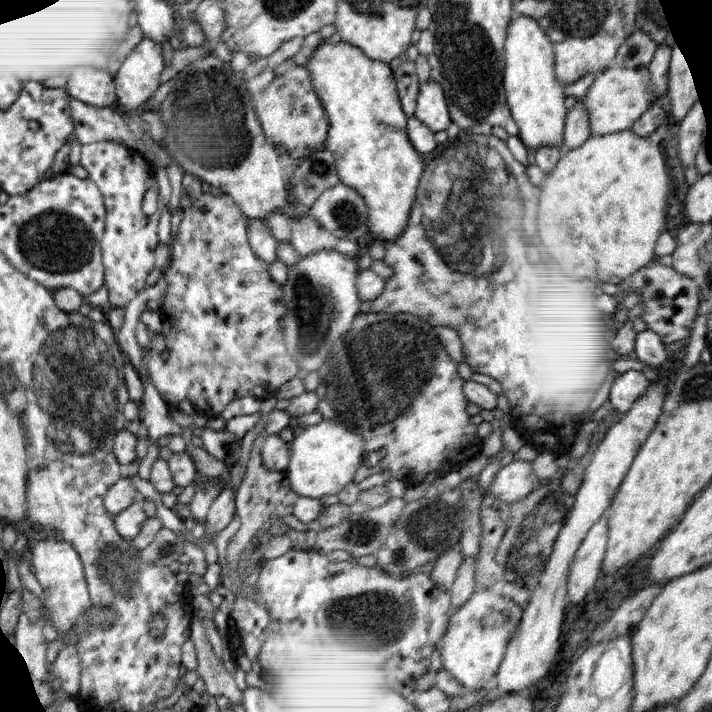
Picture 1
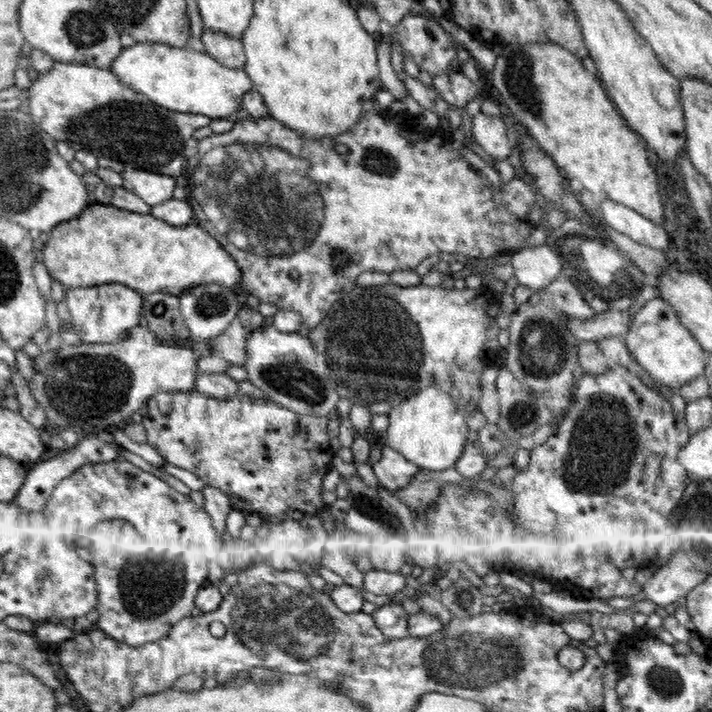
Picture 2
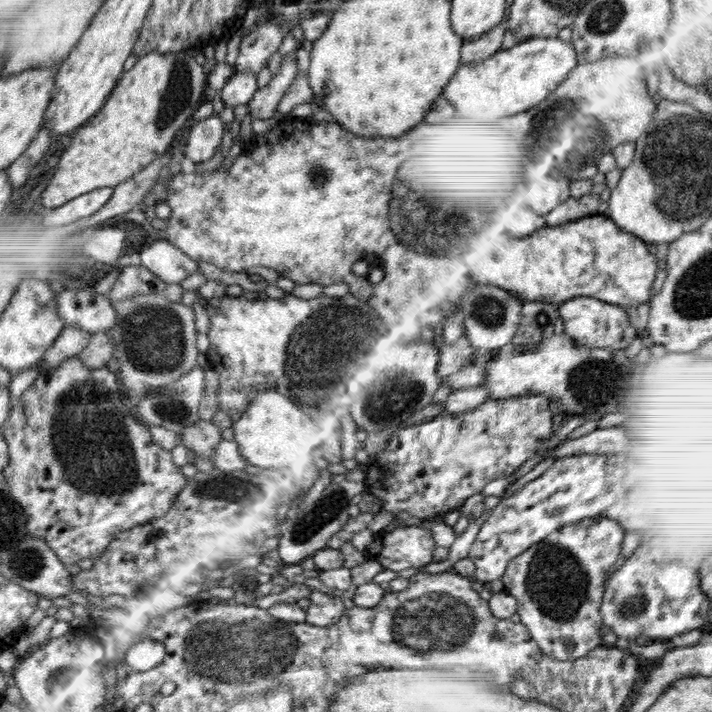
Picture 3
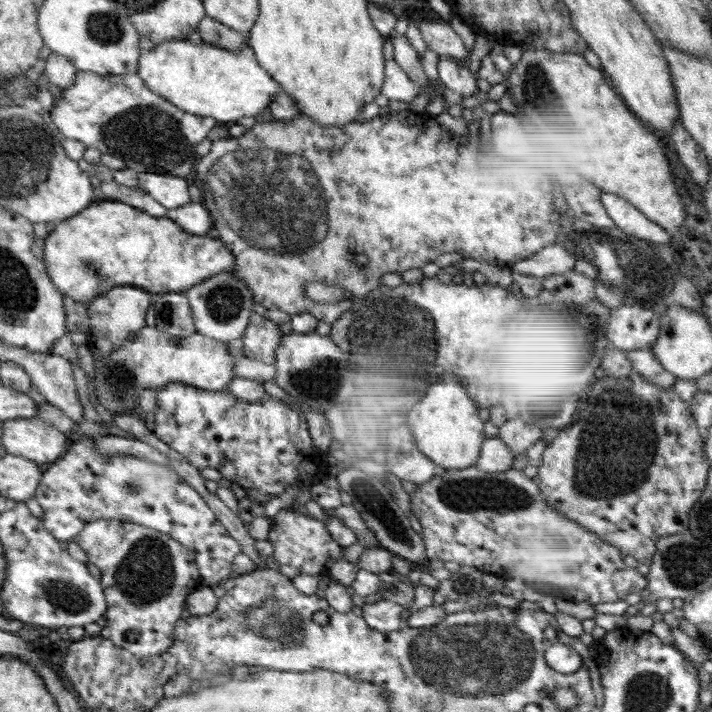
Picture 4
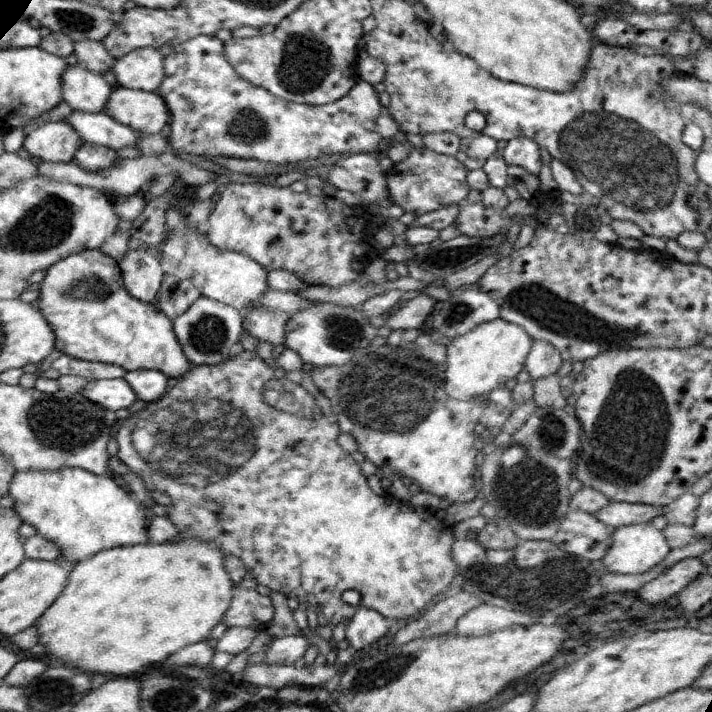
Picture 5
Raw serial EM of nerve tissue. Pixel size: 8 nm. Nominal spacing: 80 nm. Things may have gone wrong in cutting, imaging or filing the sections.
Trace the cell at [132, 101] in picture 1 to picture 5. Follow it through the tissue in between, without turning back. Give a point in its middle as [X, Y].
[139, 110]

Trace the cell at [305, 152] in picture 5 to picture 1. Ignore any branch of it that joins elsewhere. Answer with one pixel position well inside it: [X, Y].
[122, 175]

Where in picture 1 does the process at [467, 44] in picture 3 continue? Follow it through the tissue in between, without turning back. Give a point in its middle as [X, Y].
[578, 129]

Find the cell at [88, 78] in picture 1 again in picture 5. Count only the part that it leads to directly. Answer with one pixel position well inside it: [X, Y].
[142, 70]

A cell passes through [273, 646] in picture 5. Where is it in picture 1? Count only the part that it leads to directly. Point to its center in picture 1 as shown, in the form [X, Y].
[651, 350]

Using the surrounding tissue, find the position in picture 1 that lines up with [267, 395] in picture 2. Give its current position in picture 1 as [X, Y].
[285, 308]

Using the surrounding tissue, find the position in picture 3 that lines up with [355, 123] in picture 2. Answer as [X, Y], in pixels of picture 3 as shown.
[340, 132]

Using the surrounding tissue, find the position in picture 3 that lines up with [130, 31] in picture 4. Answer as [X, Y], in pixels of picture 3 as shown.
[575, 23]

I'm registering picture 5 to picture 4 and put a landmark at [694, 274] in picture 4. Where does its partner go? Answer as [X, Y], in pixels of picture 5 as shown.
[600, 604]

